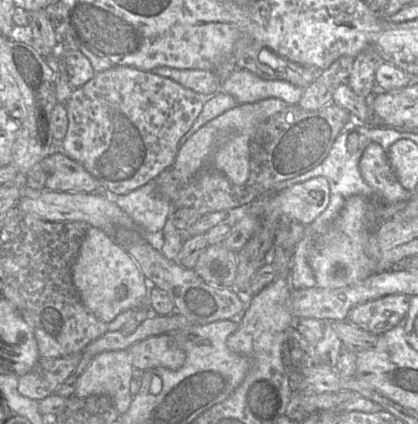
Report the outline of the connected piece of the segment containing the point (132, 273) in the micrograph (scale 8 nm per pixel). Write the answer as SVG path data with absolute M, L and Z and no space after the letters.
M89 227L72 268L72 278L82 303L98 319L109 323L128 309L149 305L151 285L132 257L103 230Z

